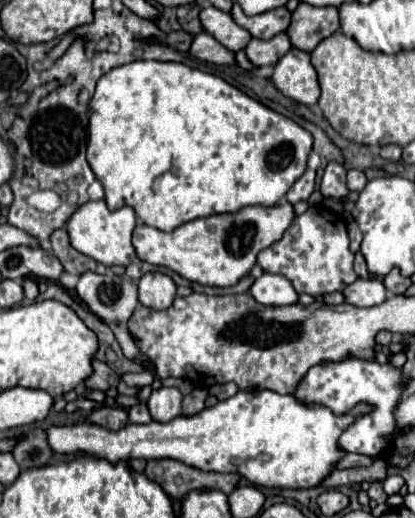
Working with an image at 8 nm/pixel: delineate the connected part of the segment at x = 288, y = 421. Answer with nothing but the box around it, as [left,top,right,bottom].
[46,389,374,489]

